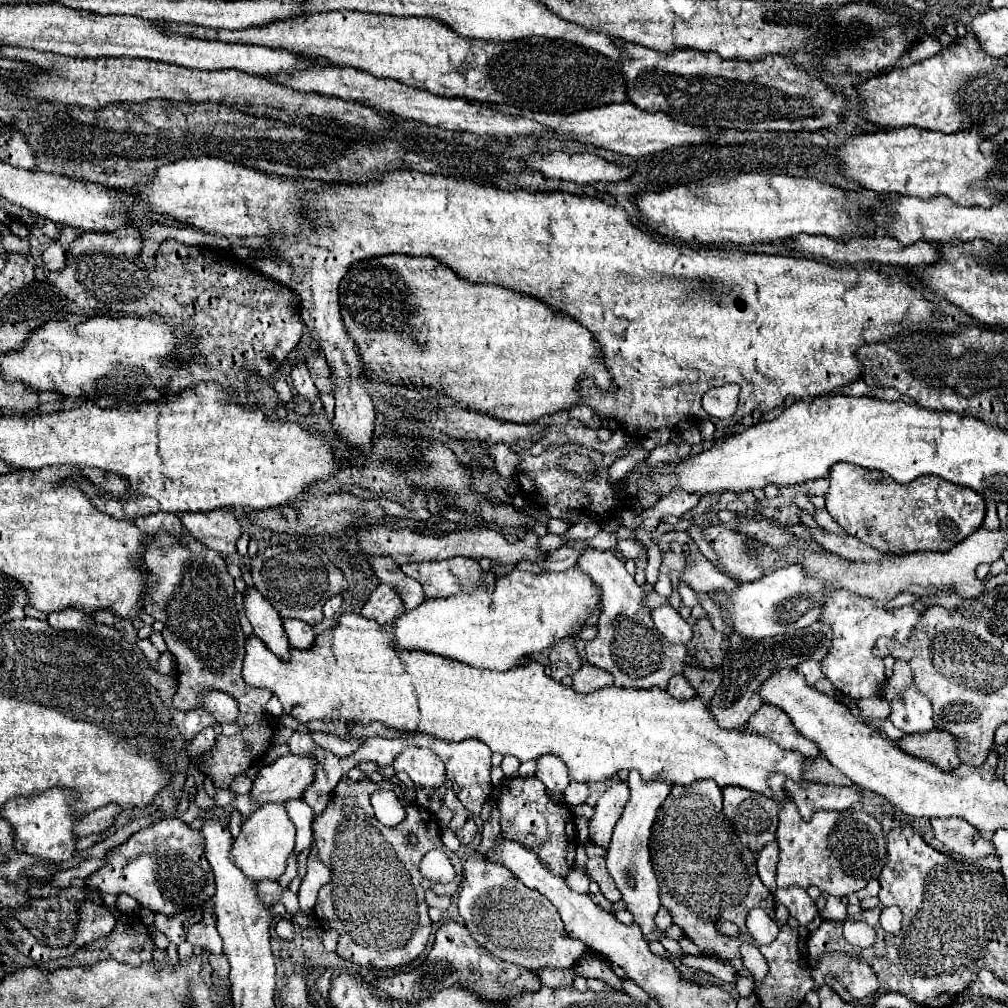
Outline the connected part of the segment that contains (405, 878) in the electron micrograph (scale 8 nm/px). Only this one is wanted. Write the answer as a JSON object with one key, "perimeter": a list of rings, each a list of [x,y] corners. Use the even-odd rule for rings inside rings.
{"perimeter":[[[341,779],[331,793],[331,801],[329,801],[327,809],[313,821],[313,837],[315,837],[317,857],[325,865],[329,865],[331,871],[333,871],[331,881],[319,889],[319,897],[317,897],[317,903],[315,903],[313,911],[315,911],[315,917],[317,917],[317,921],[323,929],[335,929],[339,933],[339,943],[337,943],[339,957],[343,957],[351,963],[357,963],[361,967],[385,969],[385,967],[407,965],[423,953],[423,949],[427,945],[427,939],[429,939],[429,933],[433,929],[433,923],[427,915],[425,891],[431,887],[437,895],[453,895],[457,891],[461,879],[463,879],[463,863],[457,857],[457,853],[449,851],[441,843],[437,817],[433,813],[429,815],[425,809],[419,809],[419,805],[403,803],[403,807],[407,811],[407,817],[397,827],[387,827],[387,825],[379,823],[375,813],[373,813],[371,803],[369,803],[371,793],[377,791],[377,789],[393,789],[401,799],[401,791],[395,783],[371,783],[371,781]],[[411,835],[417,839],[415,845],[407,843],[407,839]],[[431,849],[441,849],[451,859],[451,863],[457,871],[457,875],[451,883],[439,885],[439,883],[433,883],[433,881],[429,881],[421,875],[419,861]]]}

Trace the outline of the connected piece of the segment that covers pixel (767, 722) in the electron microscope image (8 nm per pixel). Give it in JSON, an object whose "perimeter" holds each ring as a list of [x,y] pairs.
{"perimeter":[[[763,703],[763,707],[755,715],[751,715],[749,729],[759,735],[769,737],[771,741],[775,741],[783,749],[799,751],[805,757],[819,755],[819,745],[815,745],[813,741],[799,735],[799,731],[793,727],[789,715],[775,705]]]}

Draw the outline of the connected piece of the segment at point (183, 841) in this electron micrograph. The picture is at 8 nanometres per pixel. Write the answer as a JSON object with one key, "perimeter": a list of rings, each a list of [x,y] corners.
{"perimeter":[[[163,819],[107,853],[107,863],[87,879],[87,887],[113,895],[127,893],[139,905],[171,917],[209,903],[215,893],[215,879],[203,855],[201,833],[179,819]]]}

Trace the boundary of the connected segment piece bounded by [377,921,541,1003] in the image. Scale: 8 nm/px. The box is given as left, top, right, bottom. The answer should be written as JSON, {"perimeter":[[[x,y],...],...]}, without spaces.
{"perimeter":[[[447,921],[437,929],[435,943],[433,943],[433,949],[427,959],[429,959],[429,967],[417,967],[413,971],[397,973],[389,979],[379,979],[379,983],[377,983],[379,995],[393,997],[401,1003],[413,1003],[413,1001],[431,997],[433,993],[437,993],[445,987],[459,983],[459,985],[467,987],[469,991],[481,995],[487,1001],[507,1001],[509,997],[513,997],[525,989],[537,991],[541,987],[541,981],[535,973],[491,955],[485,947],[479,947],[475,943],[475,939],[471,939],[467,927],[463,927],[461,923],[455,923],[455,921]]]}

